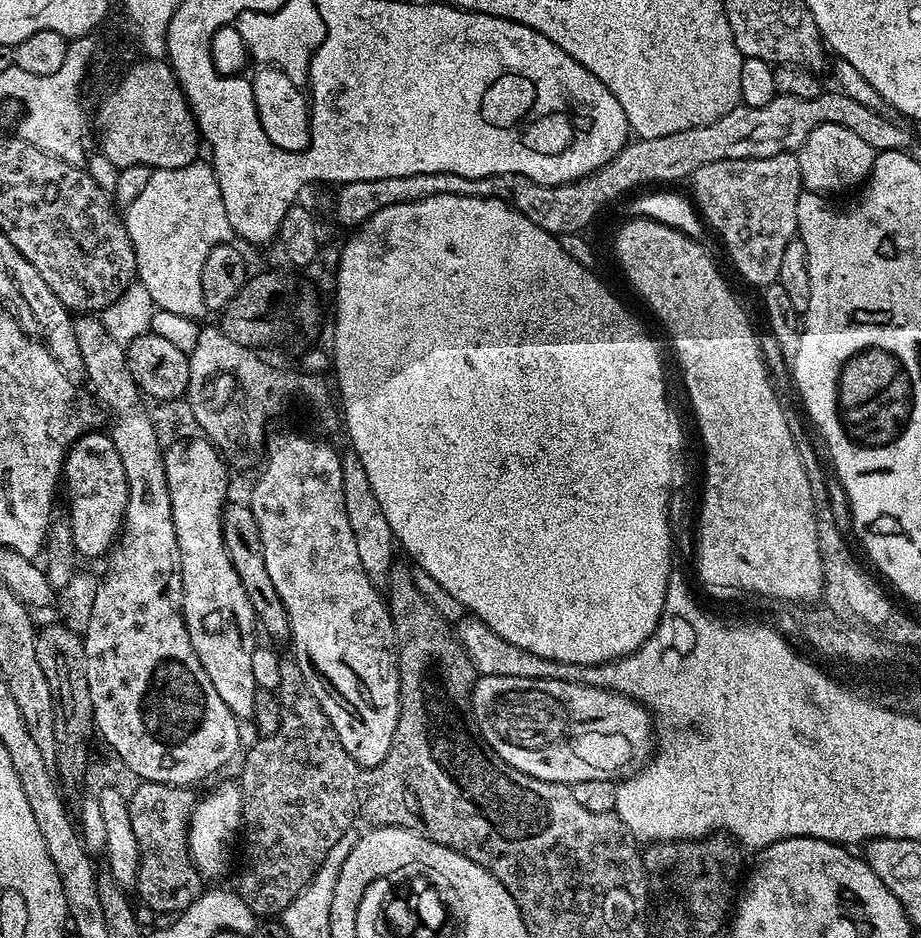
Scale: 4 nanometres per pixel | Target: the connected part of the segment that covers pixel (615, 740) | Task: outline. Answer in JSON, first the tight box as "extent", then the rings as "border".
{"extent":[470,676,650,786],"border":[[[480,676],[470,689],[470,716],[483,743],[503,763],[527,776],[569,786],[586,778],[603,780],[615,777],[619,768],[631,762],[632,744],[644,744],[648,736],[650,740],[650,713],[644,705],[621,696],[615,690],[598,688],[595,684],[577,682],[572,678],[535,680]]]}

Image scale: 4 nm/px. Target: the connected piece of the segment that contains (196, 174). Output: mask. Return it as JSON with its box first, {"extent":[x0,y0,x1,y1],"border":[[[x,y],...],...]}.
{"extent":[126,162,233,318],"border":[[[197,162],[185,168],[157,168],[152,173],[150,182],[146,182],[146,190],[136,199],[126,212],[128,233],[136,251],[136,267],[139,281],[148,288],[154,304],[158,300],[172,300],[172,312],[178,315],[200,318],[206,309],[202,298],[202,286],[199,279],[187,276],[184,272],[175,272],[176,256],[188,256],[192,252],[192,244],[200,244],[196,248],[197,265],[206,262],[206,254],[215,244],[222,244],[233,239],[230,218],[226,214],[226,206],[222,202],[222,190],[218,190],[216,174],[207,163]]]}

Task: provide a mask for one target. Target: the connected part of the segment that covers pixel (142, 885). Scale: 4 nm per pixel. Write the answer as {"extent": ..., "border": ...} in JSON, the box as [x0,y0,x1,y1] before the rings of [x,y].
{"extent":[130,780,206,914],"border":[[[145,780],[137,785],[130,792],[132,825],[140,851],[135,891],[140,892],[146,907],[156,912],[179,914],[190,907],[206,888],[205,877],[200,875],[192,859],[192,849],[188,846],[188,826],[194,804],[184,800],[185,789],[175,784]]]}

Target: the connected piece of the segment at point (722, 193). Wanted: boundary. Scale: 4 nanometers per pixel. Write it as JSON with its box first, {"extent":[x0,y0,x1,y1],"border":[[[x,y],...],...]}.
{"extent":[691,152,802,284],"border":[[[783,152],[757,160],[710,162],[693,174],[691,184],[695,207],[728,247],[733,266],[752,284],[777,283],[782,254],[798,232],[796,207],[802,185],[797,157]]]}

